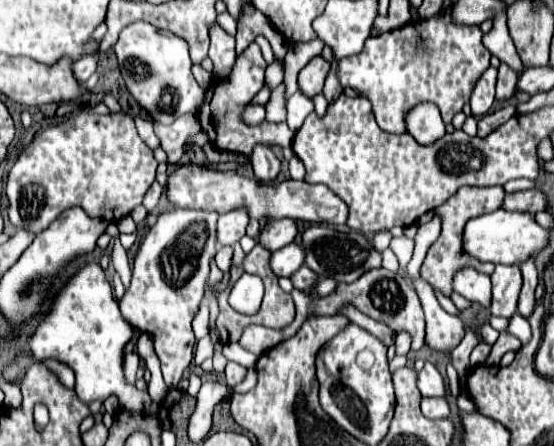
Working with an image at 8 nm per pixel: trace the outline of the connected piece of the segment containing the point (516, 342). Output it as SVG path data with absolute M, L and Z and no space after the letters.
M502 331L496 343L492 346L492 350L486 360L486 364L489 366L499 365L502 356L508 351L518 351L522 344L519 339L513 335Z

